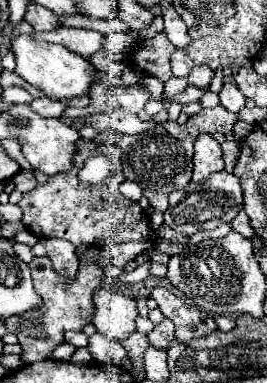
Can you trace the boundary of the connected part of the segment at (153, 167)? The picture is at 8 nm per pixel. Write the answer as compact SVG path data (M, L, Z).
M223 106L217 108L203 108L199 114L191 116L187 124L167 122L165 126L157 126L153 130L125 136L125 134L111 134L111 140L121 148L121 164L123 174L127 180L137 182L143 188L143 196L151 202L153 210L165 212L169 202L169 192L185 188L191 182L191 156L193 156L193 142L199 134L229 134L233 130L233 124L237 122L237 114L227 112Z

